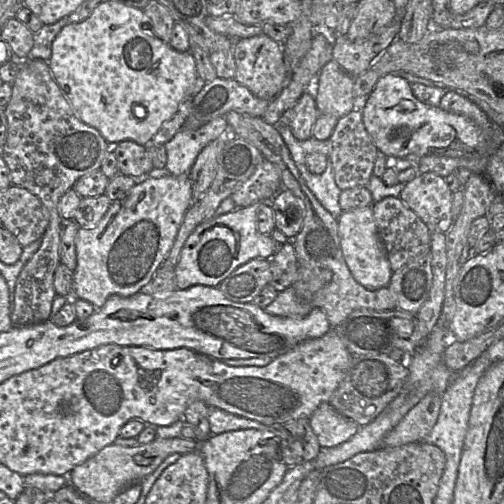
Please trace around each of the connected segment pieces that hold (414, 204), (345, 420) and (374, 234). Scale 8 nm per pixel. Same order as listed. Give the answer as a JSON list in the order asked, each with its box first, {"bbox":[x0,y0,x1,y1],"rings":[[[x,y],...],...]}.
[{"bbox":[399,172,454,239],"rings":[[[428,172],[406,183],[399,198],[428,226],[431,239],[431,231],[446,233],[454,223],[452,196],[444,178]]]},{"bbox":[309,402,359,448],"rings":[[[323,402],[315,409],[309,423],[323,448],[345,442],[359,429],[354,420],[339,413],[329,402]]]},{"bbox":[338,205,393,291],"rings":[[[373,205],[343,211],[338,218],[338,234],[343,257],[354,279],[370,291],[388,286],[393,272],[374,221]]]}]

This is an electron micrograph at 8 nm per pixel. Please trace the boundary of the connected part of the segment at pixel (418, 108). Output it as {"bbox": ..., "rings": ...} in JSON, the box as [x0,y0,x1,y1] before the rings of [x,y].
{"bbox":[361,74,487,161],"rings":[[[396,74],[381,77],[371,93],[362,101],[361,114],[364,126],[379,152],[391,161],[395,159],[418,160],[426,155],[447,157],[473,157],[473,153],[487,153],[486,139],[482,129],[468,118],[446,112],[438,106],[423,104],[413,95],[411,84]]]}

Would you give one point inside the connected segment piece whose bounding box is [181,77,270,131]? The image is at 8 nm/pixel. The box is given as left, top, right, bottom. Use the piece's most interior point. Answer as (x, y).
(216, 98)

